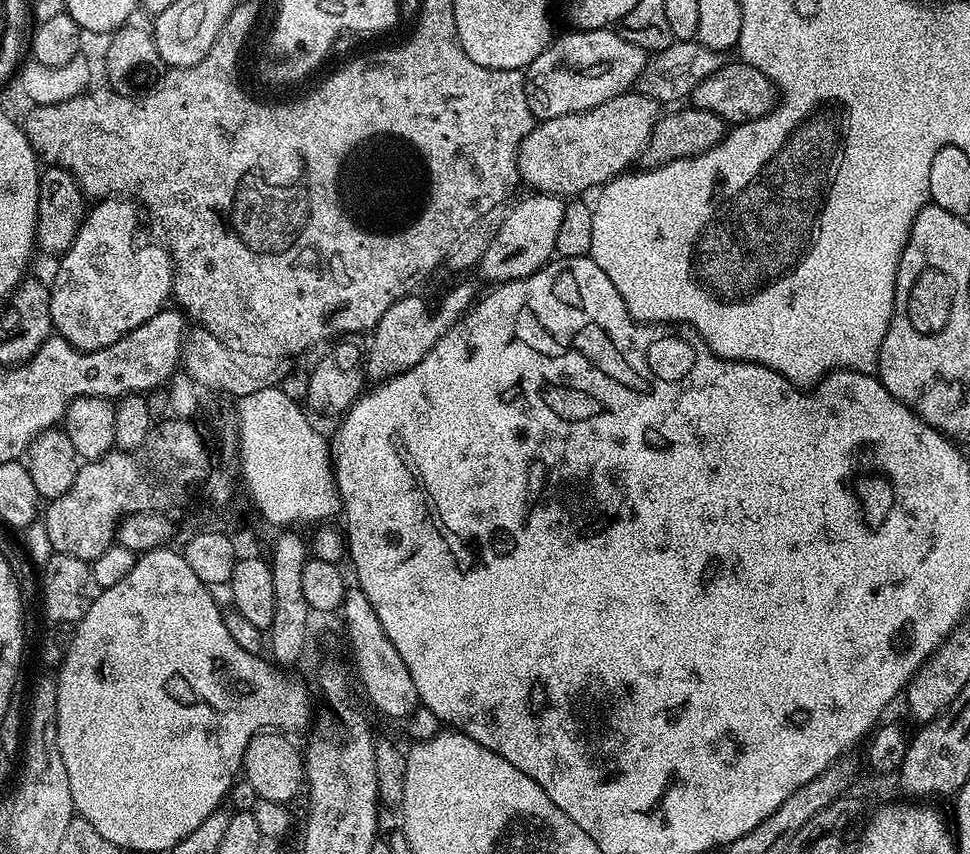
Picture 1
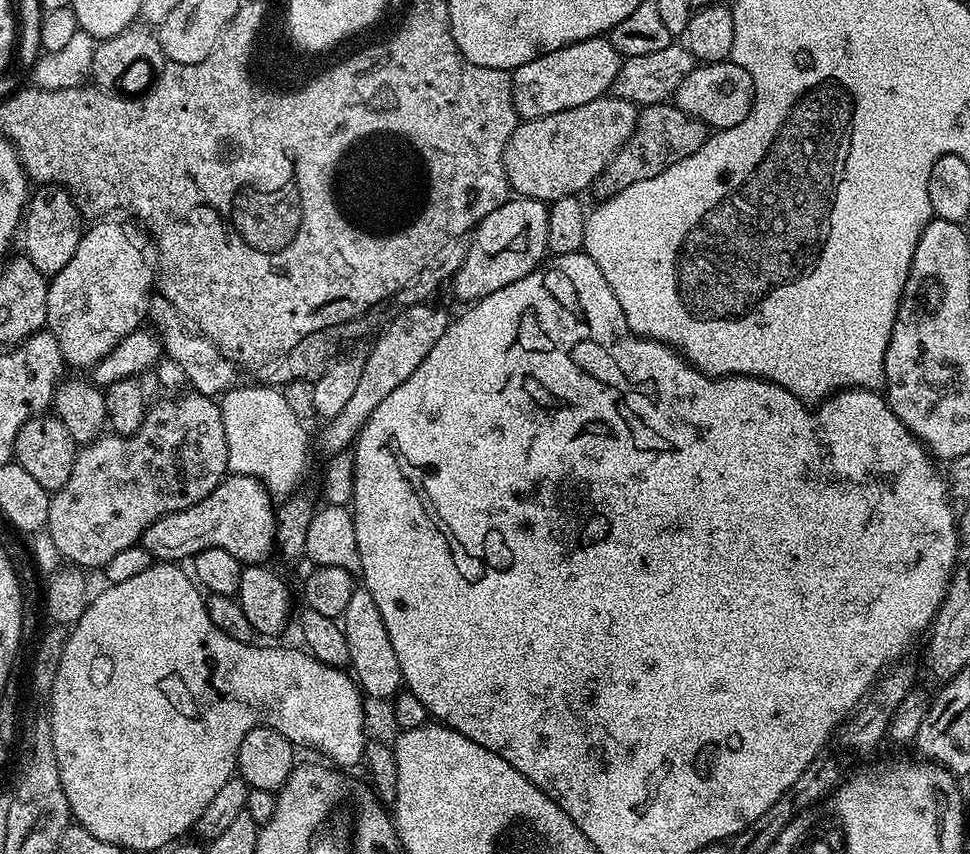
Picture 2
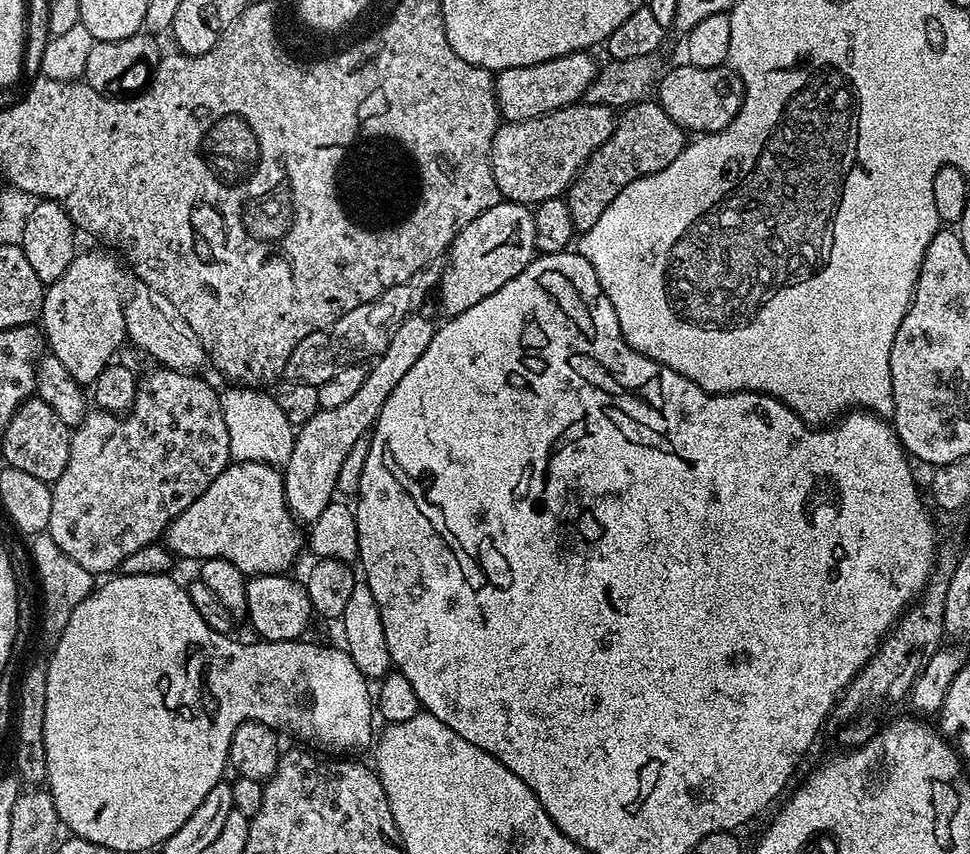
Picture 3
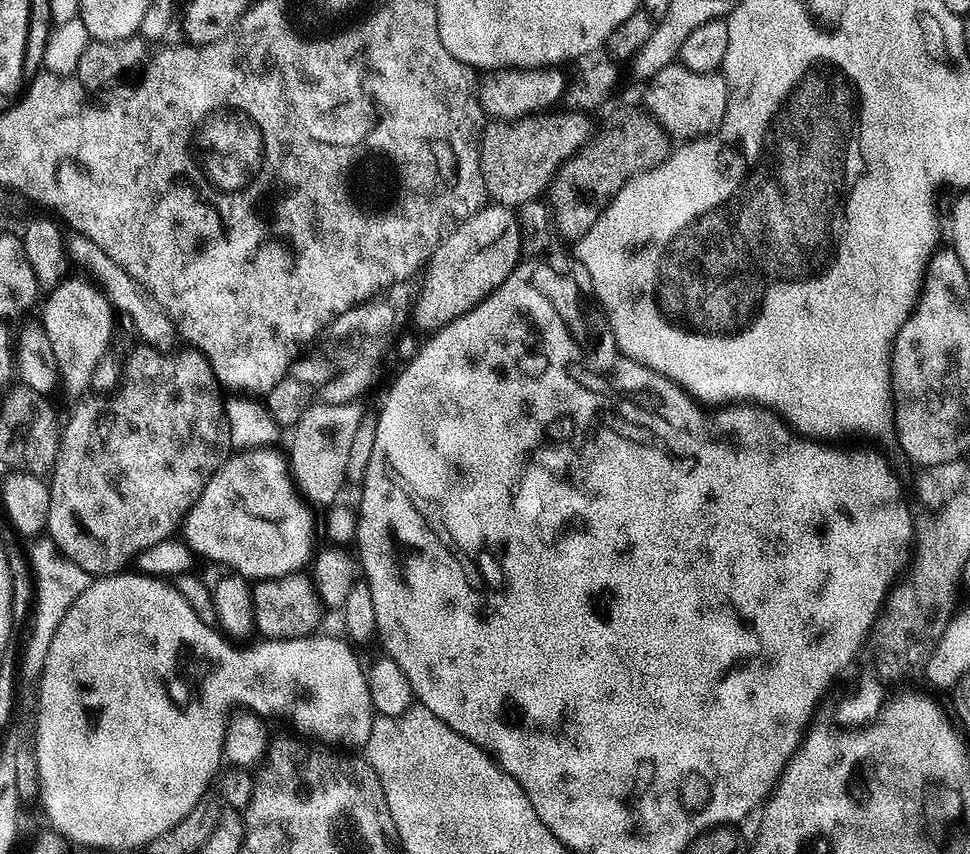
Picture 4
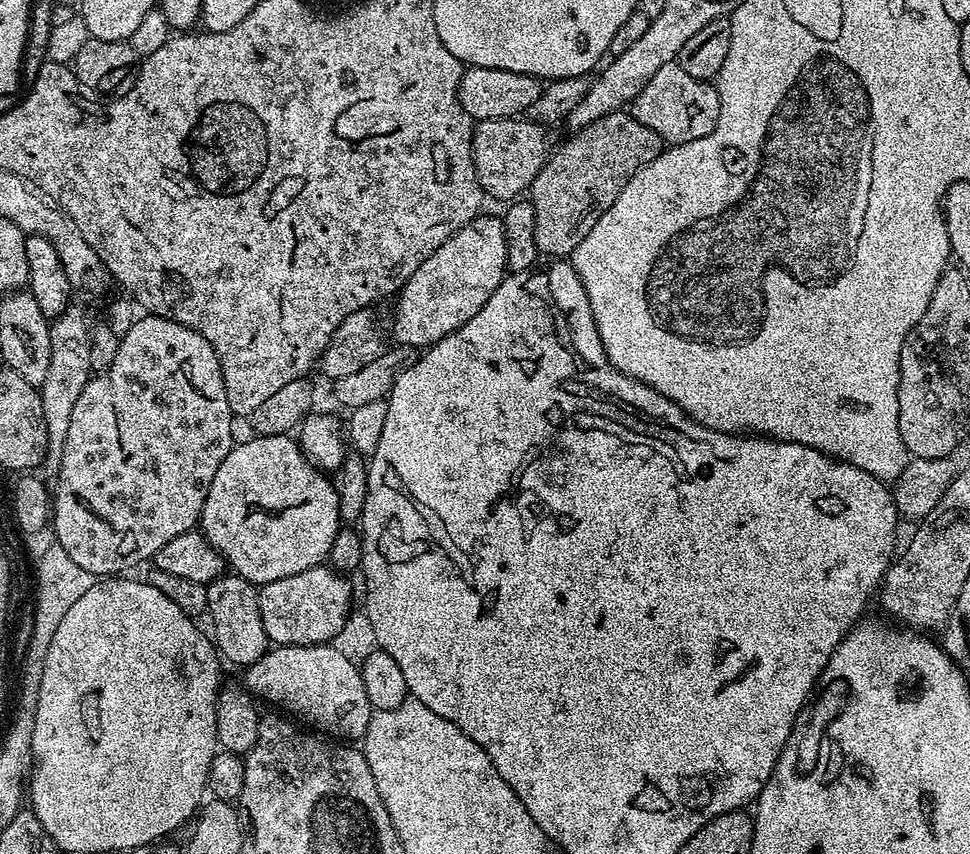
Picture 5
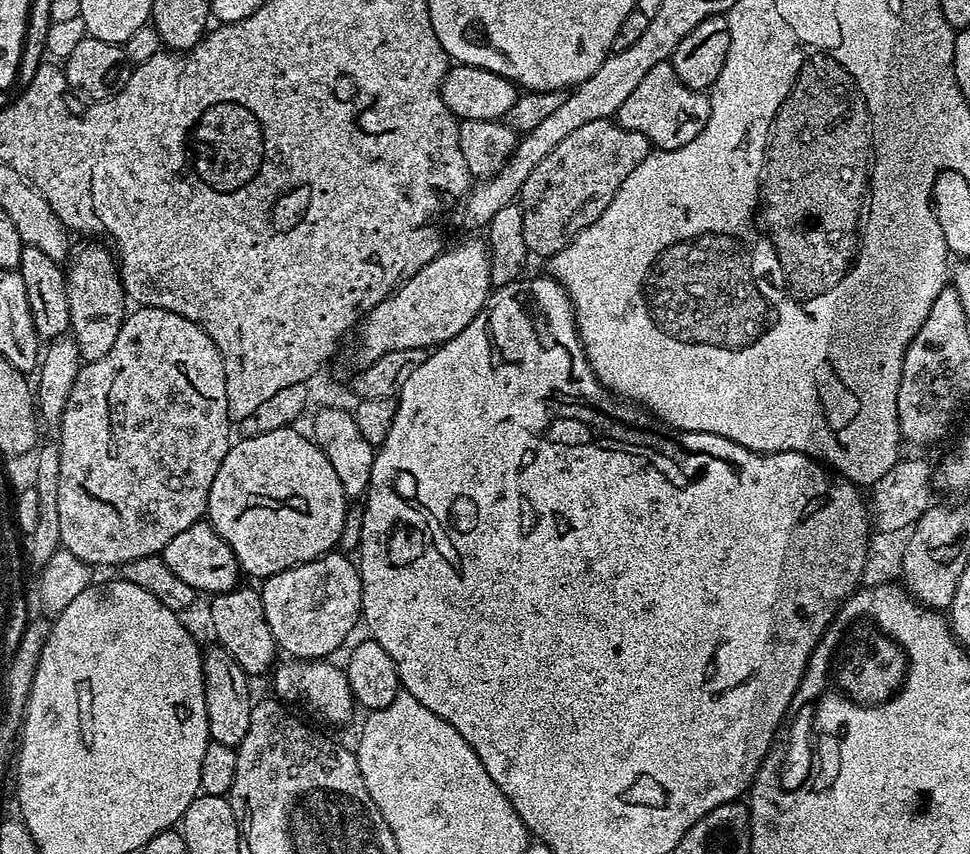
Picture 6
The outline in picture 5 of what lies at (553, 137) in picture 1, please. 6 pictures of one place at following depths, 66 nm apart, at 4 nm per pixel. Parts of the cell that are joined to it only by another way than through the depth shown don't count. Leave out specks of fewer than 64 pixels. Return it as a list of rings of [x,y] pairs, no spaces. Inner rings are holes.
[[[490,118],[475,121],[472,130],[472,161],[480,189],[489,197],[512,202],[529,191],[553,151],[549,129],[527,118]]]

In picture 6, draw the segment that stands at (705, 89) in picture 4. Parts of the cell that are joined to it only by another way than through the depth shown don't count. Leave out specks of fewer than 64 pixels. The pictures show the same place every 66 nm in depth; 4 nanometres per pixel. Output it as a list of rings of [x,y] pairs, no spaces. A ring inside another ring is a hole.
[[[665,62],[652,67],[646,78],[638,82],[630,98],[626,98],[616,111],[614,119],[626,130],[638,130],[638,134],[645,136],[653,149],[662,152],[678,150],[678,146],[686,146],[686,142],[694,142],[694,138],[702,134],[710,118],[708,98],[707,91],[683,84],[671,63]]]

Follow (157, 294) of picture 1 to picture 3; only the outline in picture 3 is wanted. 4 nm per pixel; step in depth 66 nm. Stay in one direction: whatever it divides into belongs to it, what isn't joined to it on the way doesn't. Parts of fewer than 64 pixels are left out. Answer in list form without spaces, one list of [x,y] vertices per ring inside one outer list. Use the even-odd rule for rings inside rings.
[[[81,251],[72,260],[72,265],[66,270],[66,274],[62,274],[62,278],[58,278],[53,284],[47,285],[46,291],[44,293],[44,305],[40,311],[39,323],[44,324],[42,327],[42,336],[46,341],[46,348],[48,344],[47,351],[54,358],[58,358],[58,362],[62,362],[62,366],[66,366],[66,370],[74,377],[77,384],[81,386],[92,386],[95,385],[98,374],[102,374],[102,370],[108,364],[113,363],[116,351],[119,350],[123,344],[126,344],[126,329],[124,326],[124,300],[122,295],[120,296],[120,288],[116,285],[116,264],[108,256],[103,256],[100,252],[84,252]]]

